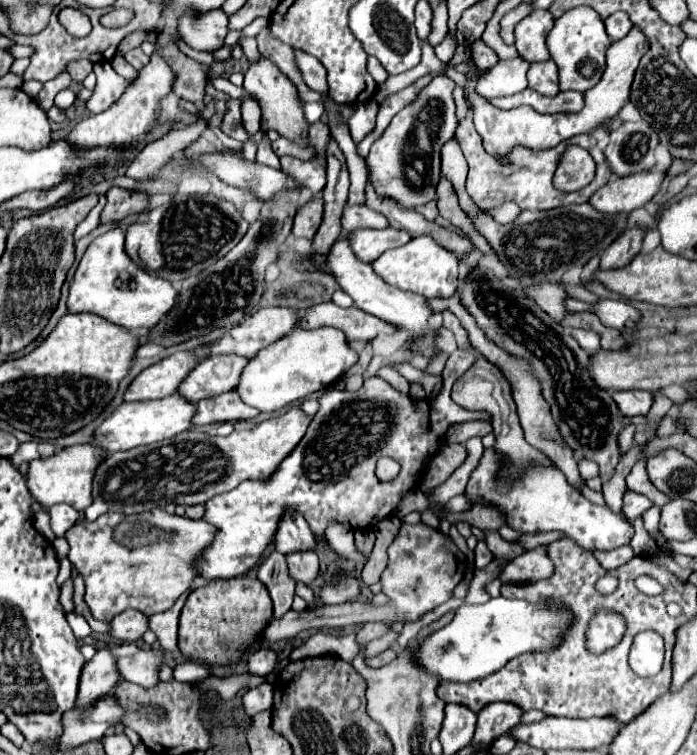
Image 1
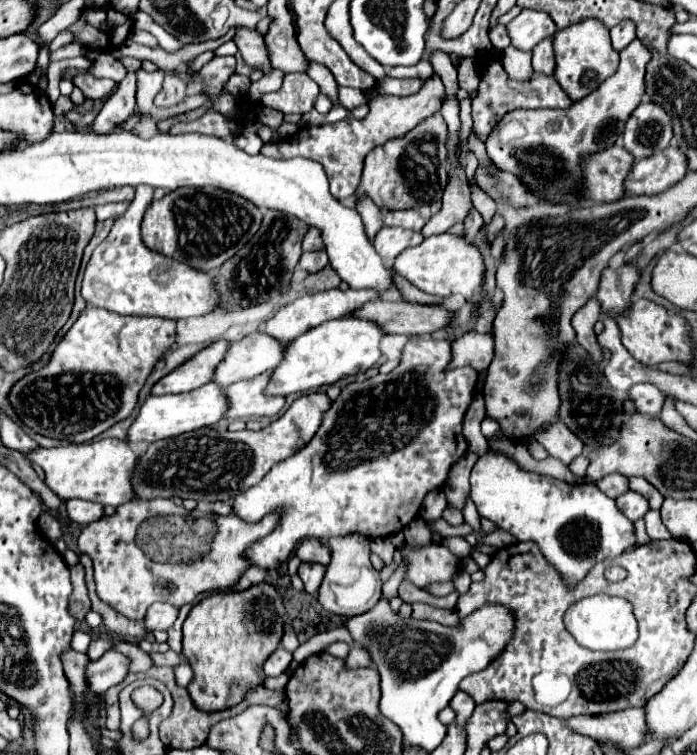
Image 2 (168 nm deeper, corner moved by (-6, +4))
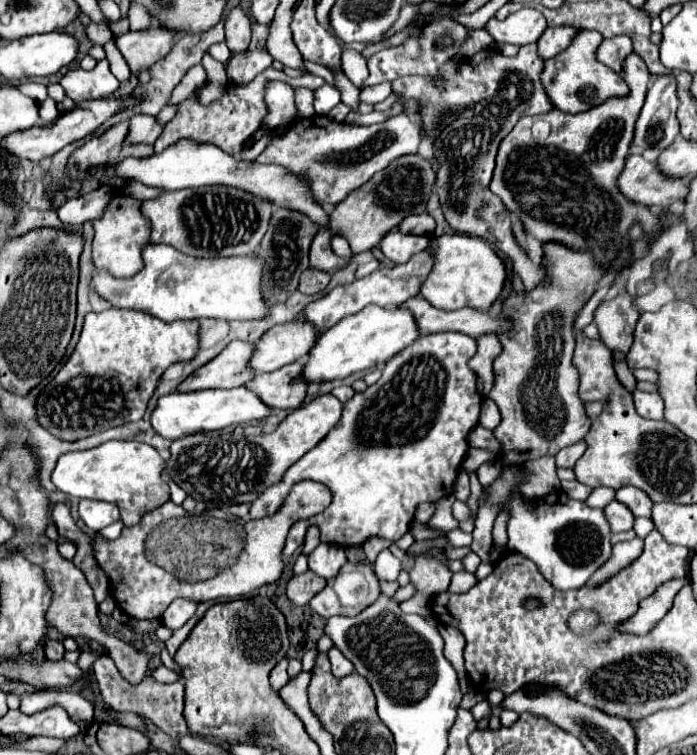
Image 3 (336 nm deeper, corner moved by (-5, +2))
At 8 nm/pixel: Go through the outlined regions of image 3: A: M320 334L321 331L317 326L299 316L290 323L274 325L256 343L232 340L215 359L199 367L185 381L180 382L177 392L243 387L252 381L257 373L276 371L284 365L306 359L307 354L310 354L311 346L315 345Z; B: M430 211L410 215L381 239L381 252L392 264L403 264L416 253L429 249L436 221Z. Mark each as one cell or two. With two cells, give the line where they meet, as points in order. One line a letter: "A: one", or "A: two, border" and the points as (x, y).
A: two, border (255, 343), (249, 365), (257, 372)
B: two, border (396, 230), (409, 234), (425, 235), (430, 238)

